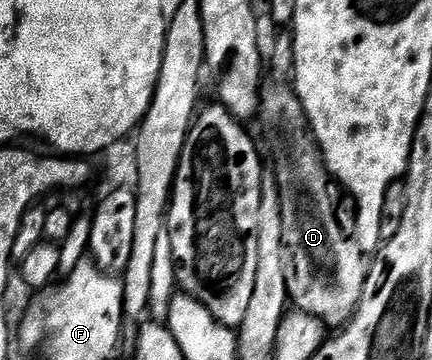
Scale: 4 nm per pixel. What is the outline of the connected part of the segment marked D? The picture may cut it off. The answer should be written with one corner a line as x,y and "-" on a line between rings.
275,81
262,88
259,93
258,122
263,122
263,139
267,142
265,155
271,158
269,171
279,191
281,205
281,241
283,242
283,264
287,282
287,298
298,310
317,317
328,328
339,329
355,314
363,286
367,280
368,268
363,267
364,252
355,244
354,238
343,236
339,223
335,220
335,211
331,208
331,195
327,192
329,172
319,152
319,143
311,131
311,123
303,108
303,102
290,86
283,81

